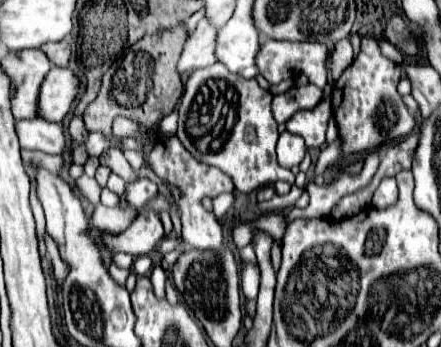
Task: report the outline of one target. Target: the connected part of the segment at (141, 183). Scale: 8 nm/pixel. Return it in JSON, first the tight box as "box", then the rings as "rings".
{"box":[126,179,158,211],"rings":[[[136,179],[136,181],[126,185],[126,203],[128,203],[128,209],[134,209],[134,211],[144,209],[156,195],[158,195],[158,189],[148,179]]]}

